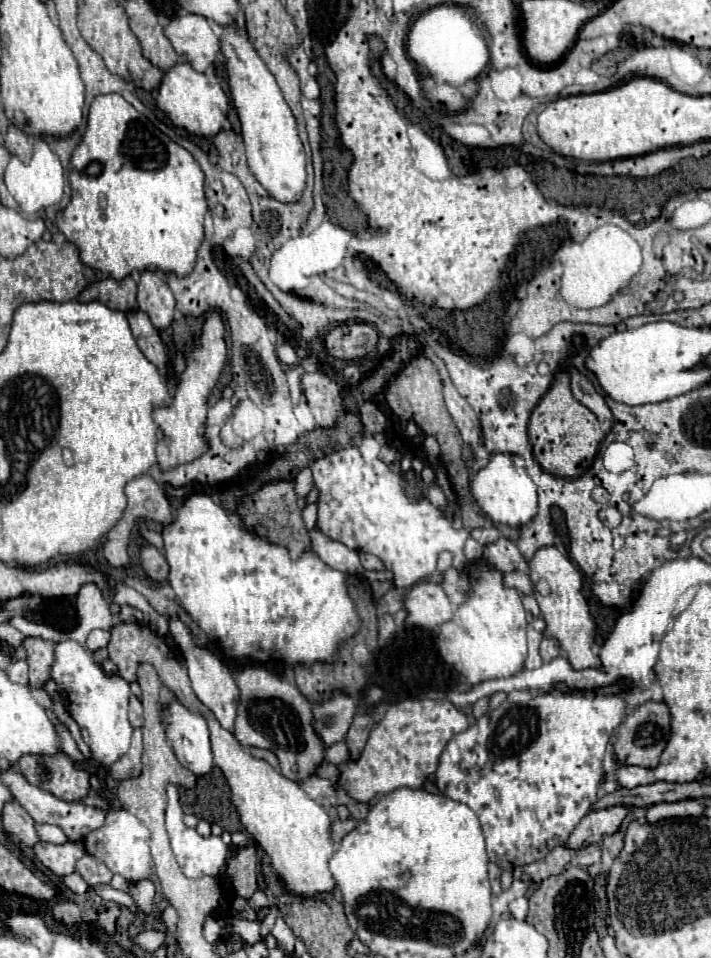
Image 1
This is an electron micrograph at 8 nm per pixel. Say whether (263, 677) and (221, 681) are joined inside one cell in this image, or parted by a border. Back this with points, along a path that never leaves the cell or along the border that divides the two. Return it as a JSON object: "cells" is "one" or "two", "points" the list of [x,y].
{"cells":"two","points":[[233,733],[235,719],[237,716],[237,707],[239,704],[239,688],[237,682],[235,681],[235,672]]}

